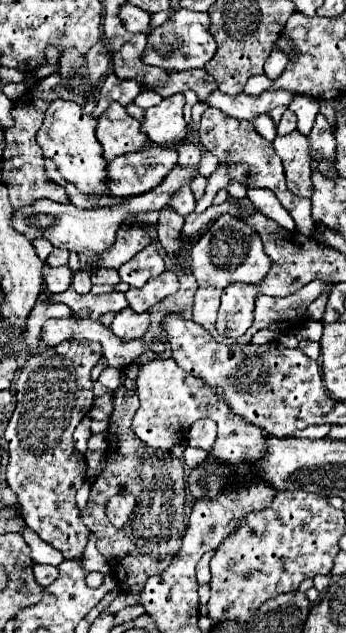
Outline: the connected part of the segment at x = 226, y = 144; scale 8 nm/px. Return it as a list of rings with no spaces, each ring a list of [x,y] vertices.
[[[209,107],[203,117],[201,117],[201,123],[199,123],[199,139],[201,139],[201,145],[211,151],[215,157],[219,157],[219,167],[217,171],[207,179],[207,189],[205,189],[205,195],[197,201],[197,207],[195,207],[195,213],[203,213],[207,207],[211,207],[211,201],[215,197],[215,193],[219,189],[225,189],[227,183],[231,179],[239,179],[239,183],[243,183],[245,187],[263,187],[263,189],[271,189],[277,199],[281,201],[281,205],[289,211],[289,215],[295,219],[297,223],[297,231],[299,233],[305,233],[305,235],[311,235],[313,229],[315,229],[315,221],[311,217],[311,199],[303,199],[303,197],[297,197],[293,193],[287,191],[285,187],[285,173],[283,173],[283,165],[281,165],[281,159],[279,155],[273,151],[273,145],[267,143],[267,139],[263,139],[251,121],[239,121],[235,117],[229,117],[229,115],[223,115],[223,111],[219,109],[213,109]]]

